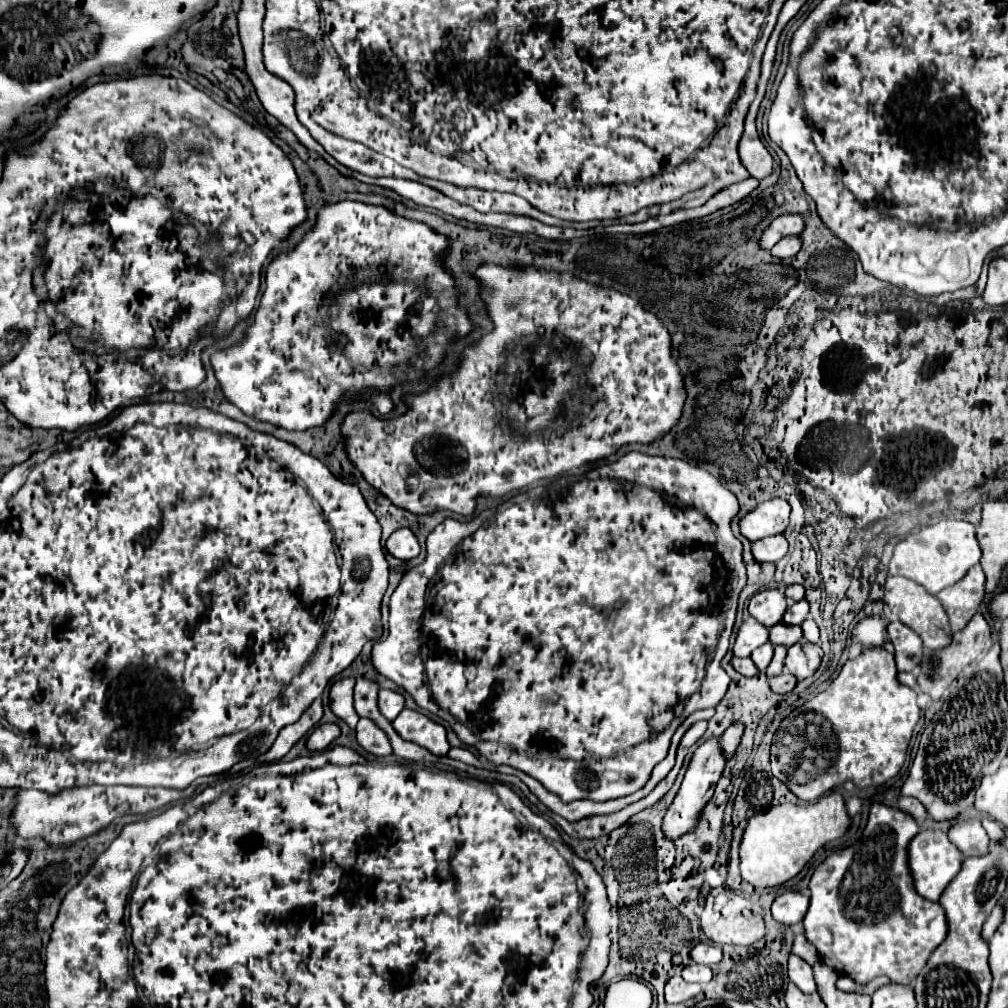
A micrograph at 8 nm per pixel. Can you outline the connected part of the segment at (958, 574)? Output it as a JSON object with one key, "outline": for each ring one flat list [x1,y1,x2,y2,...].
{"outline":[[944,519,936,525,922,527,920,531,914,531,906,535,896,547,890,561,890,575,902,575,908,577,928,589,928,593,938,595,942,589,956,585,970,567,980,563,982,551,976,541,976,529,968,521,958,519]]}

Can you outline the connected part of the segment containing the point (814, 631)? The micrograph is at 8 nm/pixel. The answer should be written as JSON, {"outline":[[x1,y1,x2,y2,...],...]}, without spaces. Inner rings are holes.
{"outline":[[808,617,804,623,802,623,802,631,804,631,804,637,810,641,810,643,818,643,818,637,820,637,820,631,818,631,818,625,812,617]]}

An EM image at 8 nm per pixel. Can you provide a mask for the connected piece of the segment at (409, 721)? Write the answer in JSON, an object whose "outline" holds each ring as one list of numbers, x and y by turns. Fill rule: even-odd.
{"outline":[[402,709,402,713,392,721,392,727,402,739,408,739,416,745,422,745,434,755,446,755,450,745,446,741,446,729,440,723,434,723,426,715,412,711,412,709]]}

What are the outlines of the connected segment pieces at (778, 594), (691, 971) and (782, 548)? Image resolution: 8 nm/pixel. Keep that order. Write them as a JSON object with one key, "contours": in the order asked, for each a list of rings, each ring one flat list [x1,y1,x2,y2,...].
{"contours":[[[764,589,750,599,748,611,762,625,772,627,782,621,782,615,786,611,786,595,778,589]],[[690,963,684,971,682,971,682,979,688,983,708,983,712,979,712,969,708,965,698,965,698,963]],[[774,535,774,537,768,537,764,541,766,543,762,543,762,541,752,543,752,555,754,555,756,561,760,561,760,563,766,563,766,561,776,563,786,555,788,541,786,541,784,535]]]}

